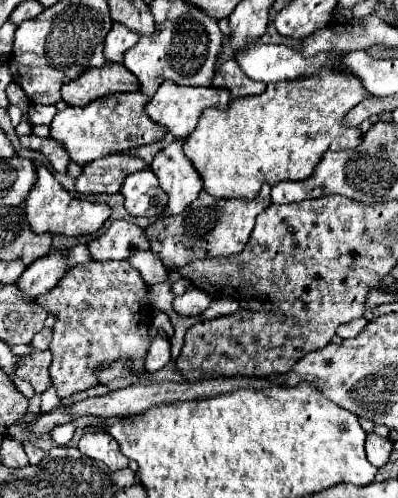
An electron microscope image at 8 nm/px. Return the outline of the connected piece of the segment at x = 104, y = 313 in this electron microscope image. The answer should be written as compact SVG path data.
M89 261L85 265L77 265L71 271L67 271L51 291L35 299L39 307L55 315L53 339L49 351L53 353L51 379L59 397L71 397L73 393L87 391L89 387L99 385L97 373L119 359L123 359L131 371L145 369L143 361L151 345L147 329L153 319L153 307L149 303L147 291L149 291L147 283L143 281L141 273L129 265L129 261L105 261L105 263Z

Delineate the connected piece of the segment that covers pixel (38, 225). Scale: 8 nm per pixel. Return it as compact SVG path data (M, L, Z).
M37 165L37 175L39 175L37 183L33 185L25 201L25 215L33 233L81 237L81 235L95 233L109 219L111 209L105 203L89 203L89 201L71 199L71 195L59 185L59 181L51 175L51 171L47 171L47 167Z

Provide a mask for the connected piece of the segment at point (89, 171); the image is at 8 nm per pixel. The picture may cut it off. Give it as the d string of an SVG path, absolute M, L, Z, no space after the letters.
M121 153L121 155L107 155L105 159L95 159L83 167L83 173L75 181L75 191L85 195L97 193L119 193L121 183L127 175L141 171L145 167L143 159Z

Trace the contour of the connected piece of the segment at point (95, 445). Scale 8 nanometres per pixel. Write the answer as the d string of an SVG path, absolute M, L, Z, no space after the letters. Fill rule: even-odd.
M95 431L95 433L85 433L79 439L79 451L91 459L97 459L105 463L111 471L125 469L129 459L119 451L117 441L107 433L107 431Z

